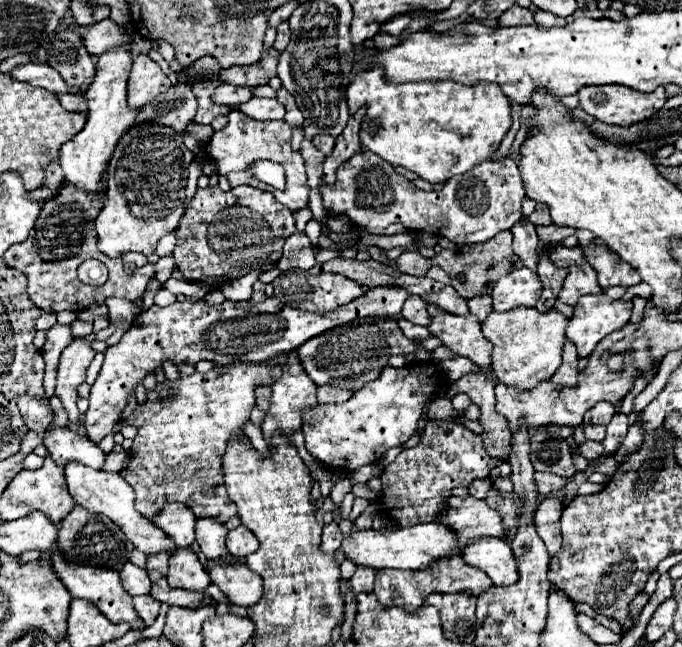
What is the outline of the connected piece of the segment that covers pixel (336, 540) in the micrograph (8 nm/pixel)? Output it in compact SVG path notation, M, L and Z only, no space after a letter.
M331 522L331 524L325 524L323 528L323 536L321 536L321 550L323 552L335 552L343 542L343 534L337 526L337 522Z

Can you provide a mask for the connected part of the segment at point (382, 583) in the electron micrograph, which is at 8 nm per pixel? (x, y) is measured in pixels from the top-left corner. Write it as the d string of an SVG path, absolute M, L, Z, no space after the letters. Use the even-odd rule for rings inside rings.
M451 556L451 560L435 560L435 564L427 566L425 570L419 570L419 572L399 572L393 568L379 570L377 578L375 578L375 590L373 592L383 606L401 606L407 612L415 612L429 594L467 592L471 596L479 596L491 586L493 584L483 570L465 564L465 560L461 556Z

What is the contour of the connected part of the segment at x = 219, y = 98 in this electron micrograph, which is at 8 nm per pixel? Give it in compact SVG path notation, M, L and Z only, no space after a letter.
M223 84L223 88L219 88L219 92L215 92L215 102L217 104L239 106L239 104L251 100L253 92L255 92L255 88L243 88L243 86L235 86L235 84Z

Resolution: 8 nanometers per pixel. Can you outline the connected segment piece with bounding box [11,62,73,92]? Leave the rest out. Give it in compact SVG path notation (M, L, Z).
M29 62L29 64L17 66L11 70L11 76L15 76L15 80L23 80L51 92L73 92L73 88L63 80L63 76L47 64Z

